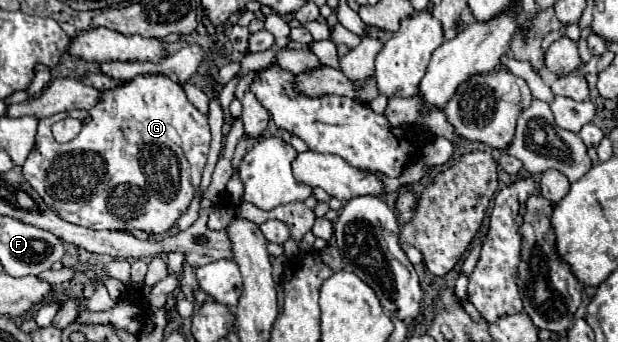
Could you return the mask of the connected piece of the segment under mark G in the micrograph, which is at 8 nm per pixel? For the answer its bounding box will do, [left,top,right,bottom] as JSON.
[22,74,210,234]

